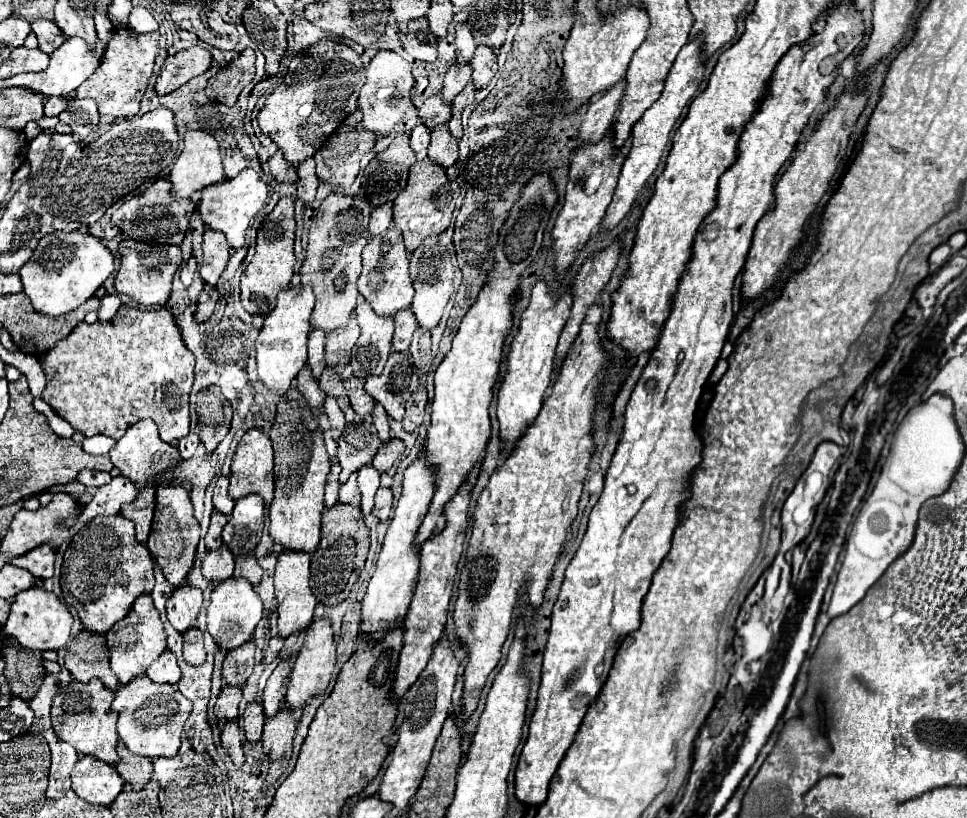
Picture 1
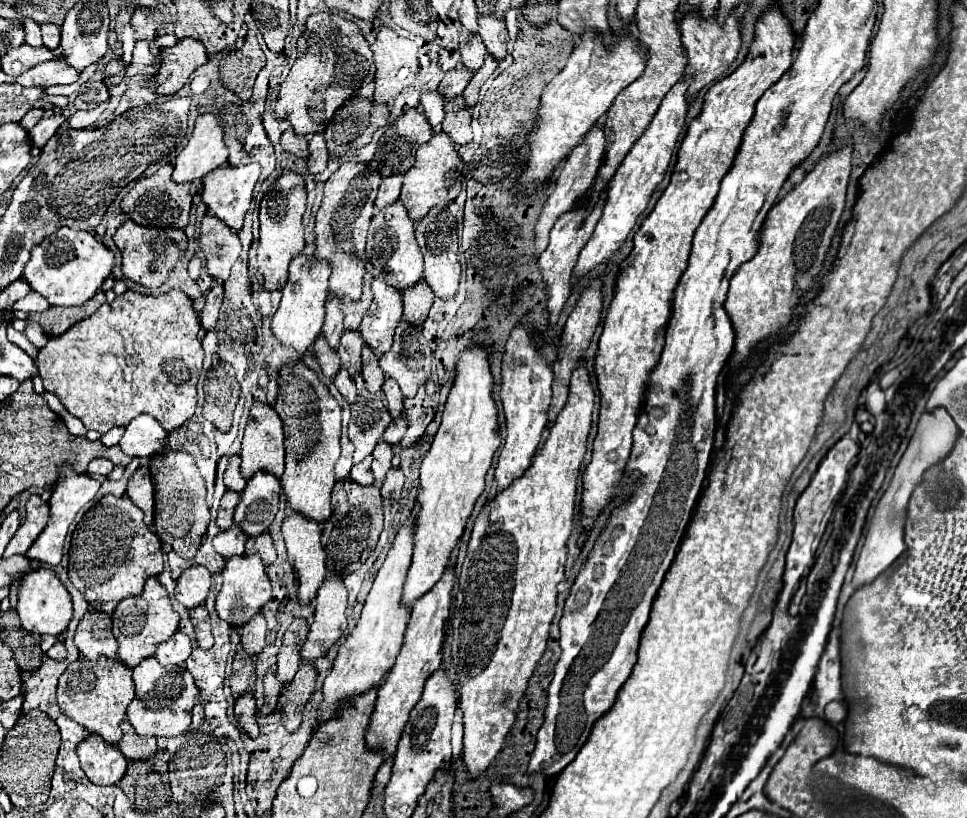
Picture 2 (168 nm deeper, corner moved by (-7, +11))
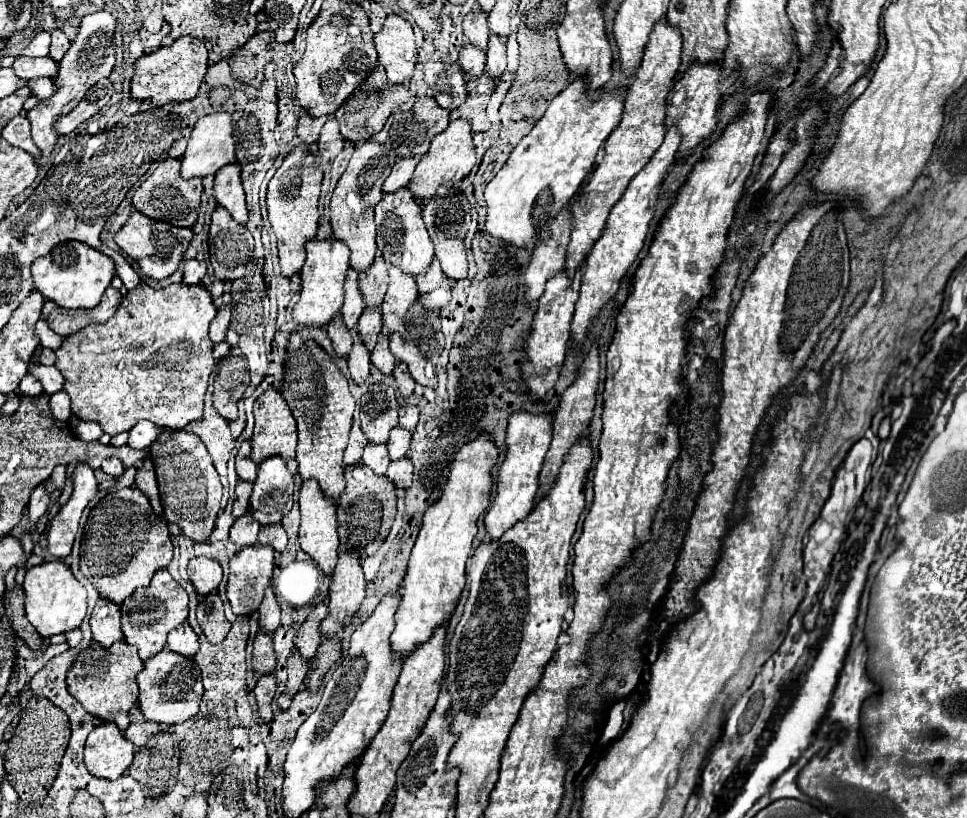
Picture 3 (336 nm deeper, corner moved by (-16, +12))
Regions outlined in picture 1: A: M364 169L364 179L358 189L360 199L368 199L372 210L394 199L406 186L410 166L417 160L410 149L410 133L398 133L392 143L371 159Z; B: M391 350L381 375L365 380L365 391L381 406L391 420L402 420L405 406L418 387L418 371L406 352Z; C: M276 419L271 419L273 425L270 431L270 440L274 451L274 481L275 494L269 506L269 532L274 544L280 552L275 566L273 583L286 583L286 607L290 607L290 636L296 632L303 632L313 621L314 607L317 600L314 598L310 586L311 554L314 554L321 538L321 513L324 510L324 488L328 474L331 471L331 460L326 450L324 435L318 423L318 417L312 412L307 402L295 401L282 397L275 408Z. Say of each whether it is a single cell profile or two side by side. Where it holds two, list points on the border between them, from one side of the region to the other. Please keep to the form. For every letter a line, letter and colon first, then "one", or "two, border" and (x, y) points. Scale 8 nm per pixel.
A: one
B: one
C: two, border (280, 550), (290, 549), (310, 554)

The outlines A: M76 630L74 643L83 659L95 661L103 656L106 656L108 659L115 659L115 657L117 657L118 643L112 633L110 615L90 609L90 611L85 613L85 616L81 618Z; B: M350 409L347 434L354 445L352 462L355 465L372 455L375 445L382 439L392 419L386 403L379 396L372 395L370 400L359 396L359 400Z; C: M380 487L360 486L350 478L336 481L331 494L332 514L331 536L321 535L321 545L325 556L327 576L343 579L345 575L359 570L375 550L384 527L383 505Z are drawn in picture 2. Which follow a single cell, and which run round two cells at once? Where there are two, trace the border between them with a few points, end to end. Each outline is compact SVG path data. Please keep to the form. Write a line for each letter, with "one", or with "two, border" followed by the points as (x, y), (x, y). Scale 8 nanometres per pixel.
A: one
B: one
C: one

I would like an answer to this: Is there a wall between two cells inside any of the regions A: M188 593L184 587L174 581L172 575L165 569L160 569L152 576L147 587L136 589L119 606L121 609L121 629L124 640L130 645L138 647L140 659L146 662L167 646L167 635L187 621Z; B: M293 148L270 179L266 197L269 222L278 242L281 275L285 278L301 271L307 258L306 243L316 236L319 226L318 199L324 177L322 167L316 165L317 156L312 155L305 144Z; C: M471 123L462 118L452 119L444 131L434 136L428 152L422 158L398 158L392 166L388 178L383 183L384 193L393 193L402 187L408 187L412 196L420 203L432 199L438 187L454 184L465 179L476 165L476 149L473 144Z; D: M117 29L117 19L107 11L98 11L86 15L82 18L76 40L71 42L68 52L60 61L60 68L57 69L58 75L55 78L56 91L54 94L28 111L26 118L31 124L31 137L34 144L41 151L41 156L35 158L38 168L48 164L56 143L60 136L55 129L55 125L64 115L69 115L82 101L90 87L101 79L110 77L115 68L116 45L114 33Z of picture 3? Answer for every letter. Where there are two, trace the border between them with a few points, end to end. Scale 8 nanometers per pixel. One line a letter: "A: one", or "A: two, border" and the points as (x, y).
A: one
B: one
C: two, border (419, 158), (407, 182), (407, 186)
D: one

